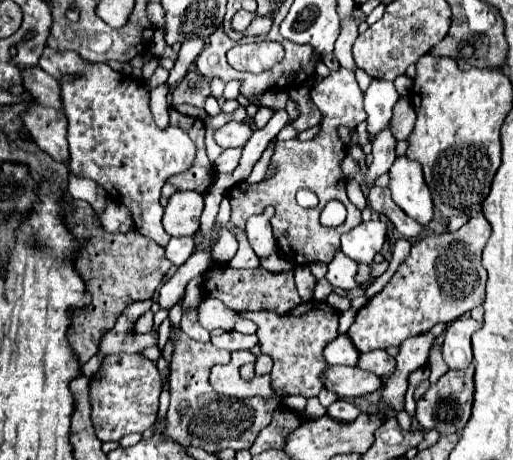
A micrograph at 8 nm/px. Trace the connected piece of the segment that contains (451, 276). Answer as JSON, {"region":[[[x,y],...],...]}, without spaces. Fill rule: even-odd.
{"region":[[[478,215],[454,233],[430,235],[412,245],[410,255],[386,283],[356,315],[348,337],[360,353],[402,345],[408,337],[430,331],[438,323],[452,323],[464,313],[484,303],[486,269],[482,267],[482,249],[492,235],[490,223]]]}

